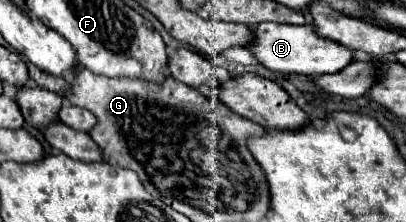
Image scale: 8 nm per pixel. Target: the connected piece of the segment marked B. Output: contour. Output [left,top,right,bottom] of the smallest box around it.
[252,22,354,76]

